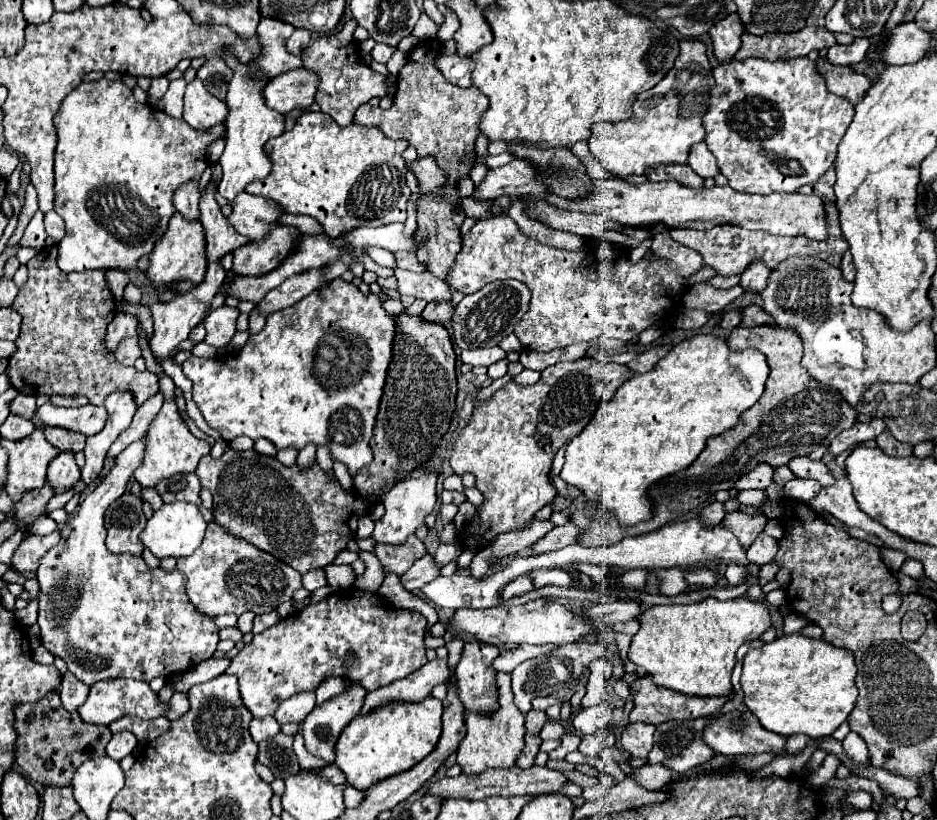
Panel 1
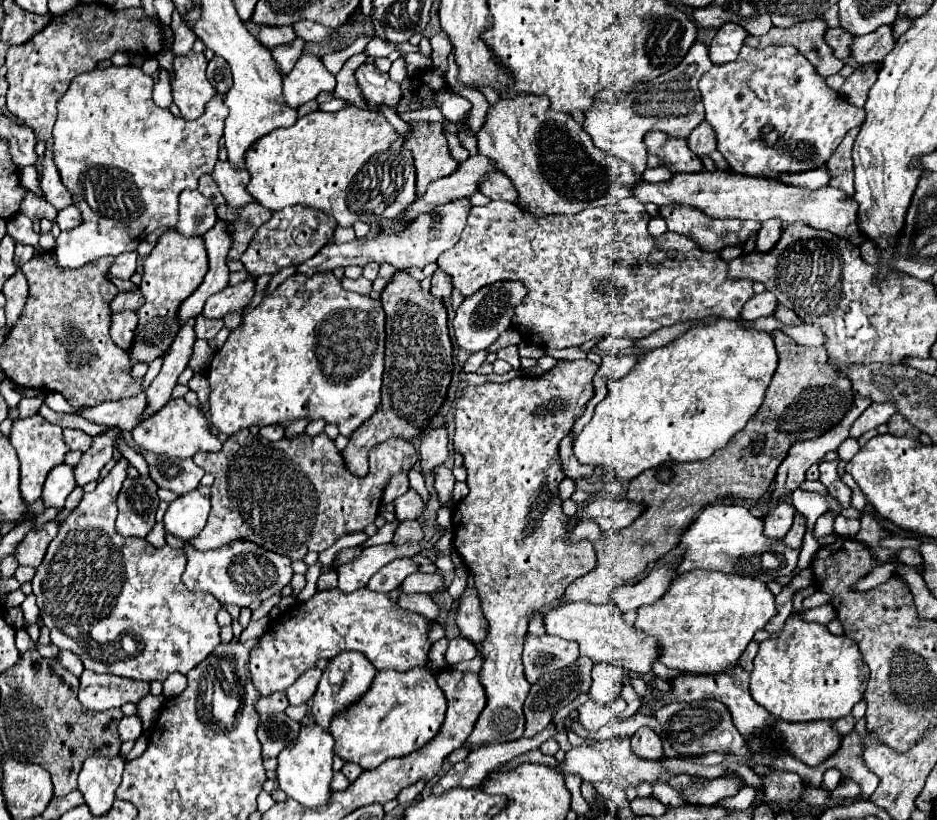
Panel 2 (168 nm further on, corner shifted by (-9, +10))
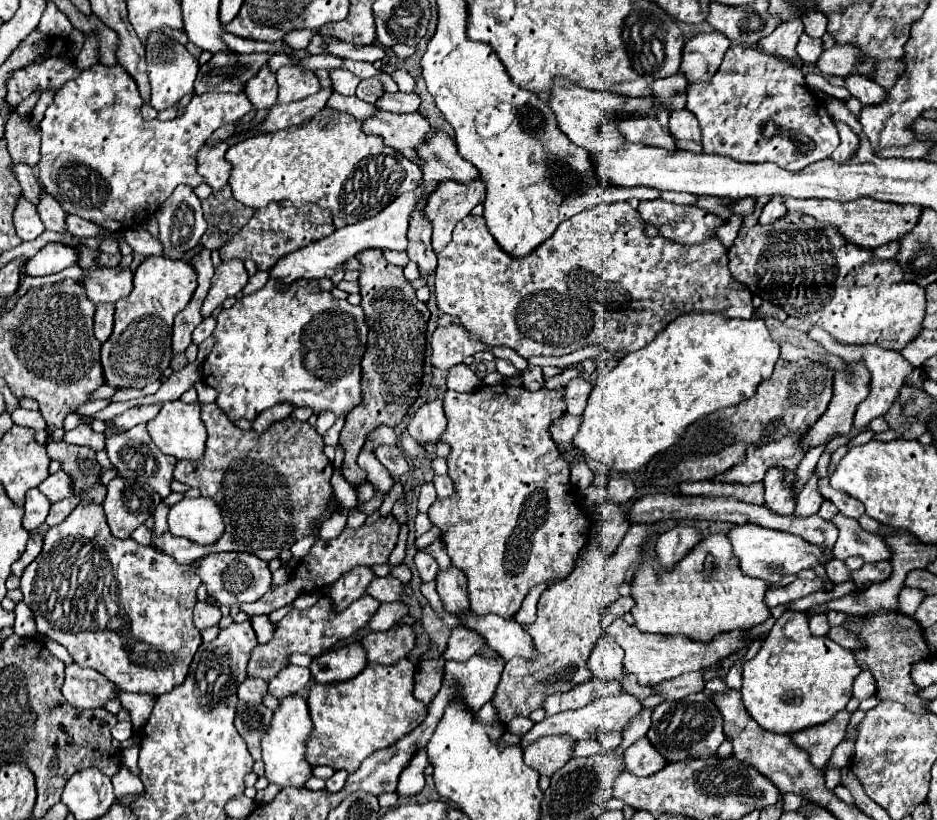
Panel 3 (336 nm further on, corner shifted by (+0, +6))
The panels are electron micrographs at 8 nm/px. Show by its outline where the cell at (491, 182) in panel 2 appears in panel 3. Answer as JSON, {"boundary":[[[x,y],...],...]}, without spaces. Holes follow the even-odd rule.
{"boundary":[[[445,132],[431,134],[417,148],[417,154],[421,154],[421,160],[425,162],[425,166],[421,166],[425,182],[441,182],[449,178],[465,184],[479,176],[475,166],[459,156],[455,140]]]}

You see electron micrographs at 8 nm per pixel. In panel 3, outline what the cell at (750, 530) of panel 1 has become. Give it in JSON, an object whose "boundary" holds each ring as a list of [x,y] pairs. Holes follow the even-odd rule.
{"boundary":[[[851,362],[847,366],[849,370],[853,370],[853,374],[841,374],[841,370],[835,372],[833,398],[825,414],[805,434],[805,440],[803,440],[805,450],[809,450],[811,446],[825,444],[829,438],[833,438],[835,432],[843,436],[851,430],[855,408],[869,394],[871,376],[869,376],[869,370],[865,370],[863,362]]]}

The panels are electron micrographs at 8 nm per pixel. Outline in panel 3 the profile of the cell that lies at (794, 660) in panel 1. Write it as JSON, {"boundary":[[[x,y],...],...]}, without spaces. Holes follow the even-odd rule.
{"boundary":[[[787,610],[783,616],[775,622],[771,628],[767,640],[763,642],[759,654],[743,664],[743,704],[751,718],[765,730],[775,732],[775,734],[795,734],[805,728],[829,722],[837,712],[845,710],[851,690],[853,690],[853,680],[861,672],[861,668],[855,662],[855,654],[837,642],[829,638],[817,638],[811,634],[807,626],[809,618],[803,612],[797,610]]]}

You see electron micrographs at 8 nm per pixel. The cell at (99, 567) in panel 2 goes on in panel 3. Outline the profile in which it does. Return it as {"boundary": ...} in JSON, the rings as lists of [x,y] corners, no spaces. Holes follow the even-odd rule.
{"boundary":[[[89,504],[89,506],[77,506],[59,526],[49,528],[49,532],[45,534],[45,540],[43,540],[41,554],[25,568],[25,572],[21,576],[21,592],[25,596],[23,602],[35,614],[39,634],[43,634],[43,636],[59,642],[61,646],[65,646],[67,652],[73,656],[73,660],[81,668],[93,668],[93,670],[101,672],[105,678],[109,678],[113,684],[117,684],[125,692],[161,696],[161,694],[173,690],[173,686],[181,686],[181,682],[185,682],[185,674],[189,672],[189,664],[191,664],[191,660],[193,660],[193,656],[195,656],[195,652],[201,644],[201,634],[193,626],[193,620],[191,620],[193,606],[197,604],[197,588],[201,584],[195,570],[197,570],[197,562],[181,566],[173,558],[169,558],[167,554],[155,550],[153,546],[141,546],[135,540],[117,540],[117,538],[113,538],[111,532],[109,532],[109,526],[105,522],[103,506]]]}

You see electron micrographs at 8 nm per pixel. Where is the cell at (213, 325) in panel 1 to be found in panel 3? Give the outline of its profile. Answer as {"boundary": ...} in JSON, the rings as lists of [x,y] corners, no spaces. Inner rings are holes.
{"boundary":[[[233,260],[233,262],[221,262],[217,268],[215,268],[215,276],[213,276],[213,282],[211,282],[211,288],[209,288],[209,294],[203,302],[203,308],[201,308],[201,314],[207,318],[211,316],[211,312],[223,304],[227,298],[233,298],[235,294],[239,294],[243,290],[243,286],[247,284],[249,280],[249,274],[243,266],[241,260]]]}

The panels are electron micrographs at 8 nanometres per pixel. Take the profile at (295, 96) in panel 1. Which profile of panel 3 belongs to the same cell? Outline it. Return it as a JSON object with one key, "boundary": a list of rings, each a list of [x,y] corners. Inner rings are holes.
{"boundary":[[[281,66],[277,70],[277,84],[279,84],[279,98],[277,98],[279,104],[303,100],[319,92],[321,88],[317,76],[299,66]]]}

